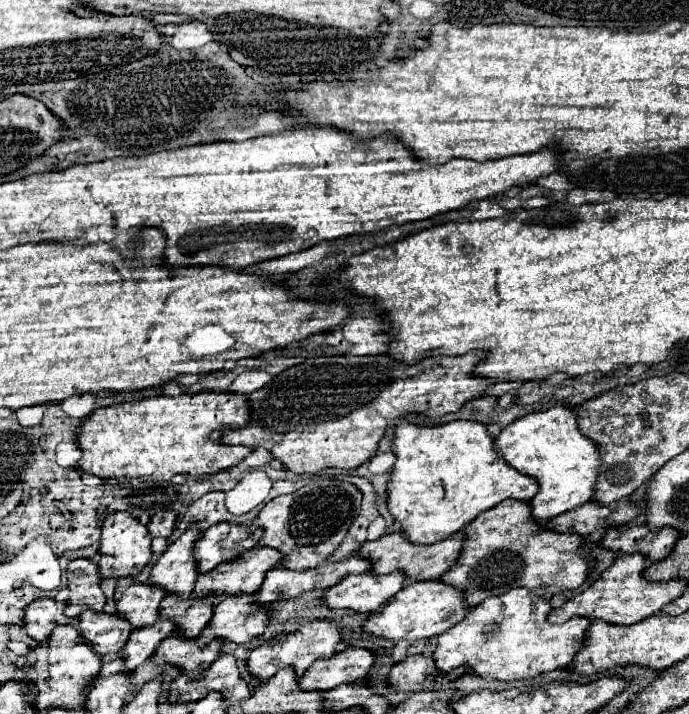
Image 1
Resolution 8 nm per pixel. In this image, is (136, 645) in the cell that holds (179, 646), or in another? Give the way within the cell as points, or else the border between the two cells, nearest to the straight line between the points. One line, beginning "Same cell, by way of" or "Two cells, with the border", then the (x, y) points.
Two cells, with the border (152, 657), (152, 655), (155, 653), (155, 650), (161, 645), (161, 642), (165, 641), (165, 638), (168, 638), (171, 634), (174, 634), (178, 631)

